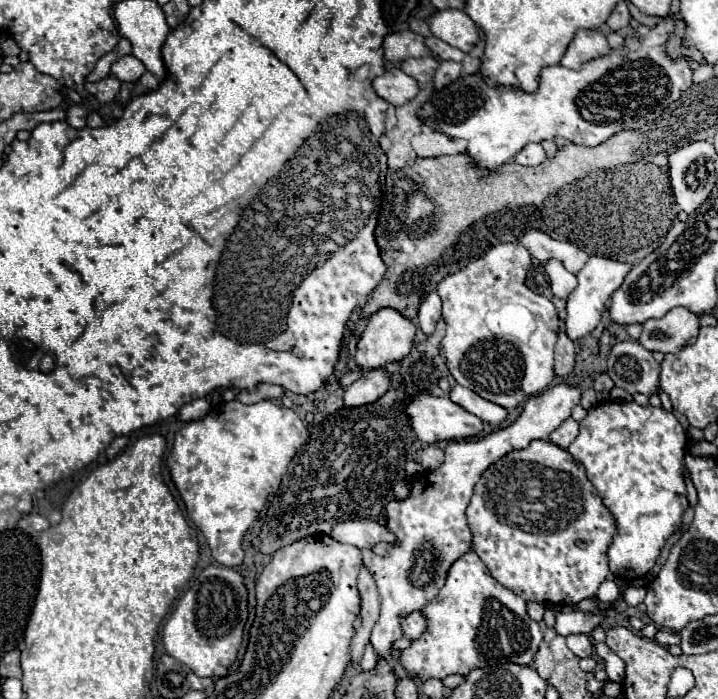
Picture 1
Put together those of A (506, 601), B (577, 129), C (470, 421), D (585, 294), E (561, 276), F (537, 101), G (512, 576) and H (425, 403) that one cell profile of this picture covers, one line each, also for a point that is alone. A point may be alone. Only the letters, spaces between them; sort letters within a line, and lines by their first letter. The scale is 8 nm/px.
A
B F
C H
D
E
G

